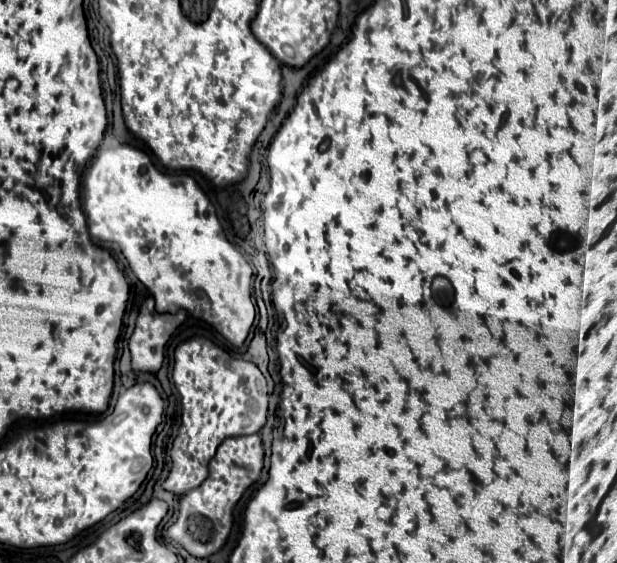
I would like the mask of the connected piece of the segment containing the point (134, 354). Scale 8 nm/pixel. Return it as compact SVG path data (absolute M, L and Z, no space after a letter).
M147 297L139 309L137 325L129 339L133 371L157 373L165 359L165 345L185 319L185 311L175 315L157 313L153 307L153 297Z

